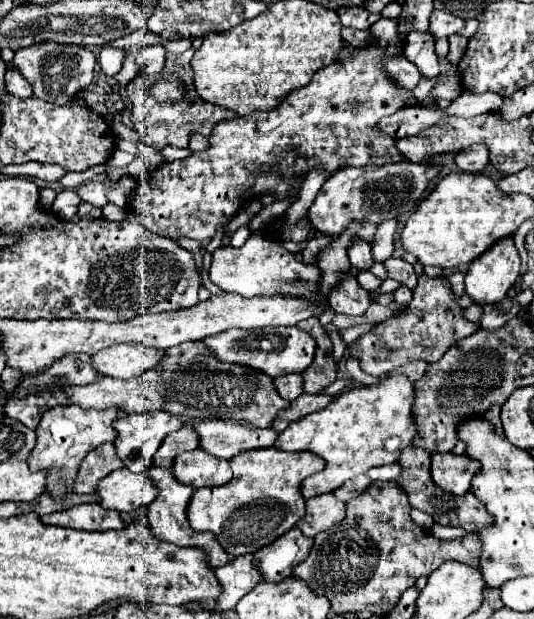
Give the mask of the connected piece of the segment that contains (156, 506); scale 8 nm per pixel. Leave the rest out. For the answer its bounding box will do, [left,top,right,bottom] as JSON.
[144,467,228,567]

